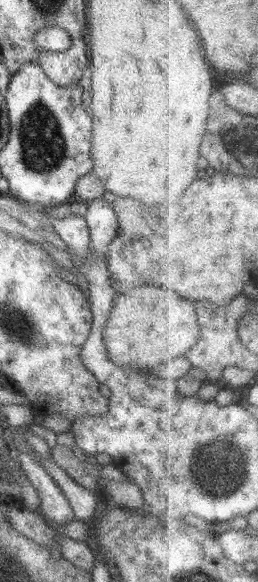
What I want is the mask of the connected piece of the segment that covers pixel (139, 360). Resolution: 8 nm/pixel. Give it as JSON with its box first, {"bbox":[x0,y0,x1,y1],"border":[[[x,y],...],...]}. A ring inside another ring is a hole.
{"bbox":[103,285,202,370],"border":[[[141,285],[133,289],[129,295],[121,295],[114,299],[111,315],[105,321],[103,328],[103,339],[106,345],[109,359],[114,364],[121,367],[135,367],[138,370],[148,370],[151,367],[161,365],[167,359],[177,359],[181,355],[187,355],[193,347],[200,343],[202,338],[202,327],[197,313],[195,301],[179,295],[175,289],[167,291],[161,287],[151,287],[151,285]]]}

